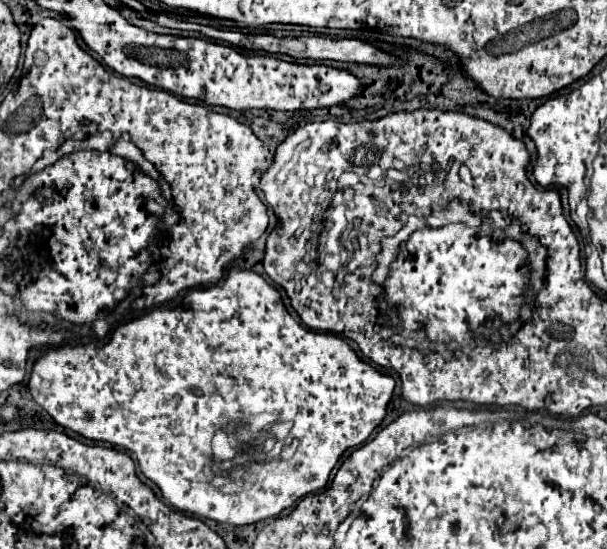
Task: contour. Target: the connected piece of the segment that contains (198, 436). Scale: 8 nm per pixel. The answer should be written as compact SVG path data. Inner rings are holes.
M234 267L220 283L208 287L208 289L198 289L192 291L184 297L182 307L176 309L154 309L130 323L120 325L110 341L104 347L94 347L94 345L62 345L58 349L50 349L46 351L32 367L32 375L30 375L30 393L34 397L34 401L44 407L58 425L66 427L68 431L74 431L78 435L84 435L88 439L96 439L96 441L106 441L110 445L118 445L128 449L138 465L140 471L154 481L164 499L174 505L180 511L188 511L194 515L204 515L206 519L218 521L218 523L230 523L230 525L248 525L248 523L256 523L268 517L276 517L280 515L280 511L284 511L286 507L294 505L302 495L320 491L326 487L330 471L334 469L336 461L340 459L340 455L350 449L356 447L360 443L364 443L368 439L368 435L374 431L374 427L378 427L386 415L386 405L392 397L394 391L394 379L390 375L382 375L380 371L376 371L372 365L368 365L366 361L362 361L352 347L342 341L336 335L330 333L318 333L308 329L306 325L298 323L294 317L288 315L288 311L282 305L280 293L268 285L260 275L246 271L246 269L238 269ZM258 413L274 413L278 419L282 421L292 421L292 435L294 439L298 439L298 447L294 451L294 455L290 459L272 459L272 461L262 461L262 463L248 463L244 467L232 469L234 473L228 473L230 477L218 477L218 473L214 473L214 463L212 463L212 435L214 429L220 427L224 421L234 419L234 417L250 417L250 415L258 415Z

